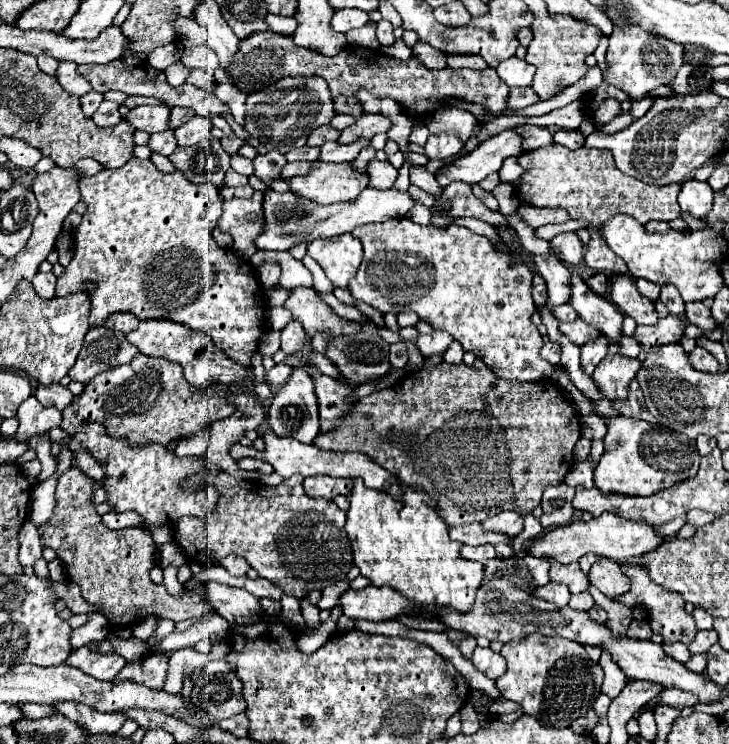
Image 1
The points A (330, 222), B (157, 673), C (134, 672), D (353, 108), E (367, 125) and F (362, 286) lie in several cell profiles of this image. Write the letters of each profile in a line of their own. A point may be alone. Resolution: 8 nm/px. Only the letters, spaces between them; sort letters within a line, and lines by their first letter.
A
B C
D
E
F

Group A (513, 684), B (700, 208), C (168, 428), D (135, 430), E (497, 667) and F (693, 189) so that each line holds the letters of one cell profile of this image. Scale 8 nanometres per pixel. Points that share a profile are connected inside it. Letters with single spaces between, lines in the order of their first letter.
A
B F
C D
E

